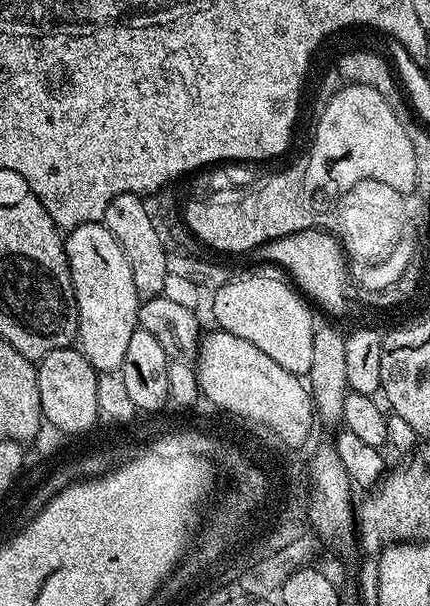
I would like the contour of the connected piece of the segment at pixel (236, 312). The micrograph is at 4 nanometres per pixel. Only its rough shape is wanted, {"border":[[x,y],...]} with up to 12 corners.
{"border":[[285,278],[213,292],[215,324],[280,369],[312,369],[316,315]]}

